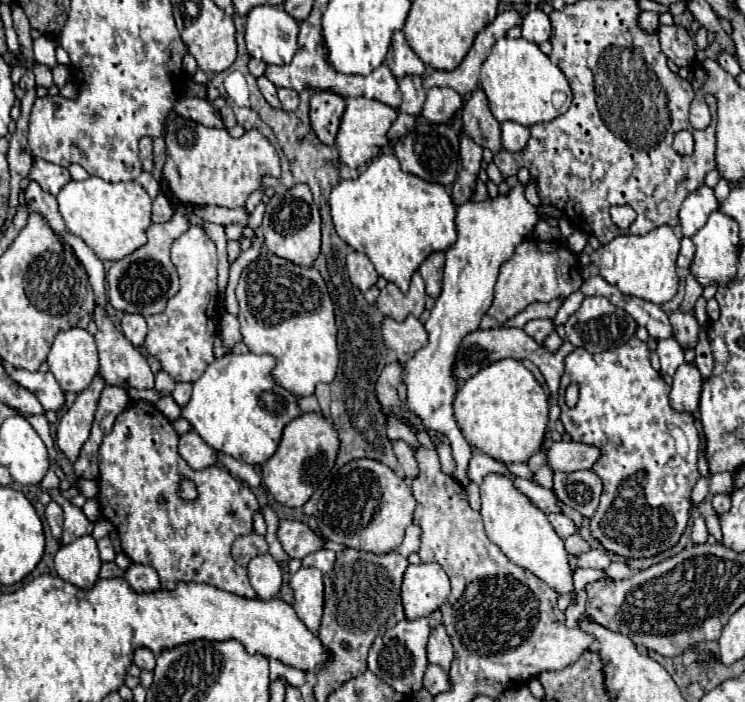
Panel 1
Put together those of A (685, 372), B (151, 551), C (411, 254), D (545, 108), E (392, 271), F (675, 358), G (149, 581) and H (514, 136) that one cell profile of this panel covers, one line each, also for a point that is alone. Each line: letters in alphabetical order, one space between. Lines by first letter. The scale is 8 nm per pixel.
A
B
C E
D
F
G
H

